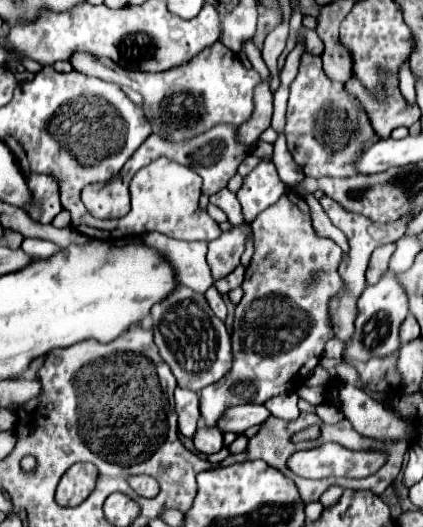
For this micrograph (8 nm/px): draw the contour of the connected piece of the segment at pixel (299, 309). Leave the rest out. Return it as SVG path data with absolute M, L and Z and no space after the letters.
M285 191L273 207L267 207L253 223L255 235L255 255L245 271L245 279L241 283L245 295L235 309L233 323L233 369L217 383L199 391L199 407L201 417L207 427L217 427L217 421L225 413L225 409L245 403L265 403L269 397L281 393L293 393L299 385L305 383L307 373L321 361L323 345L333 337L329 327L329 299L339 293L343 287L341 277L337 273L341 261L341 247L333 239L317 237L311 227L309 205L299 193Z

